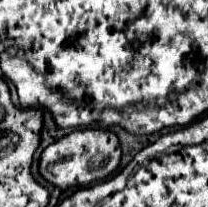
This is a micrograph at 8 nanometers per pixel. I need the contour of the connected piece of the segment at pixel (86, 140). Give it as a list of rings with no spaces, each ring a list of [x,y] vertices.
[[[85,128],[75,130],[69,136],[57,140],[55,144],[47,146],[45,152],[41,154],[39,172],[43,174],[43,178],[65,190],[109,178],[119,168],[119,162],[121,162],[121,146],[117,134],[103,128]]]

